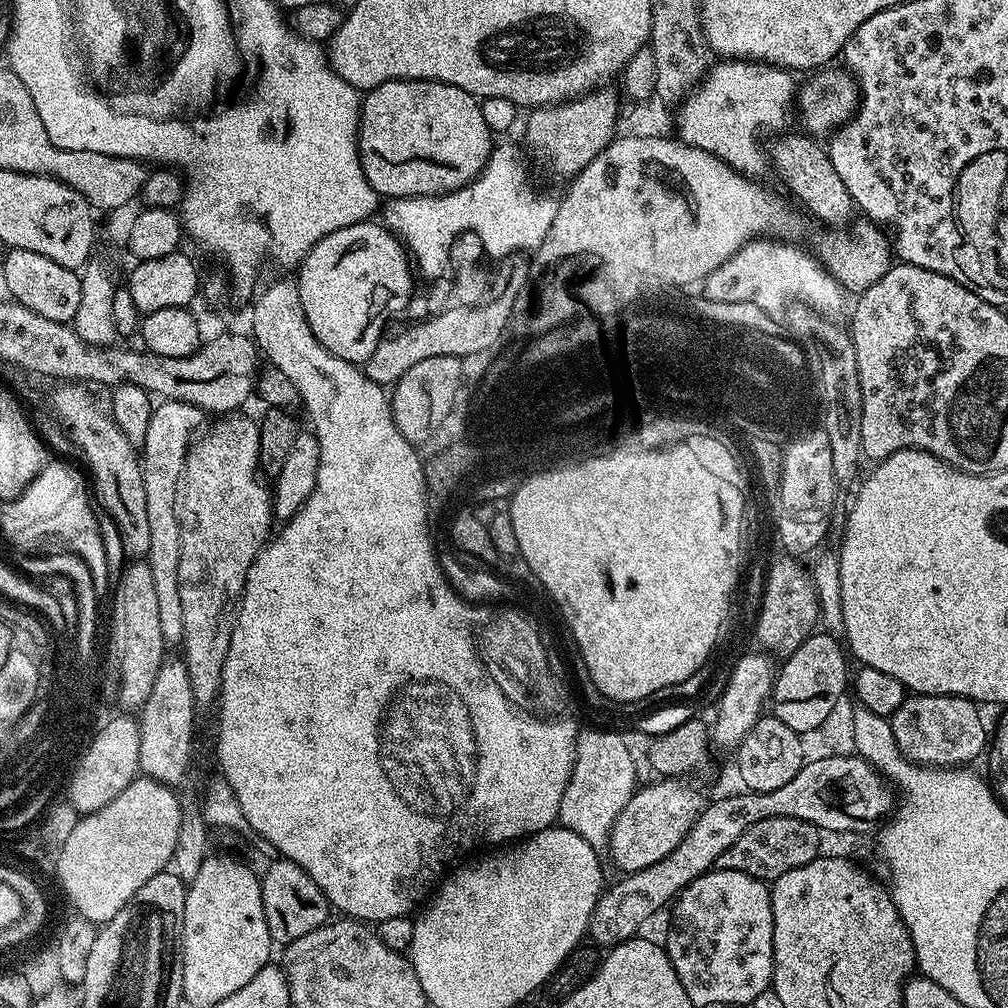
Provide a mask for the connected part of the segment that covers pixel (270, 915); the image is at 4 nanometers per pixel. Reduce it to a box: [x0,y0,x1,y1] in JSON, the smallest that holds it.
[260,858,330,945]

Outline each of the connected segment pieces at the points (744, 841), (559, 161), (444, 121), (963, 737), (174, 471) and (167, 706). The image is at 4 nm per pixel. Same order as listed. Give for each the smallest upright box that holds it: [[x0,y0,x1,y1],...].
[[719,818,821,882],[524,90,620,176],[356,80,494,198],[891,695,990,768],[140,399,206,645],[138,659,198,786]]

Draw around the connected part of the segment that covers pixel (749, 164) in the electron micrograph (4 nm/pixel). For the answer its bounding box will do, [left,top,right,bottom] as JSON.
[675,59,798,178]

